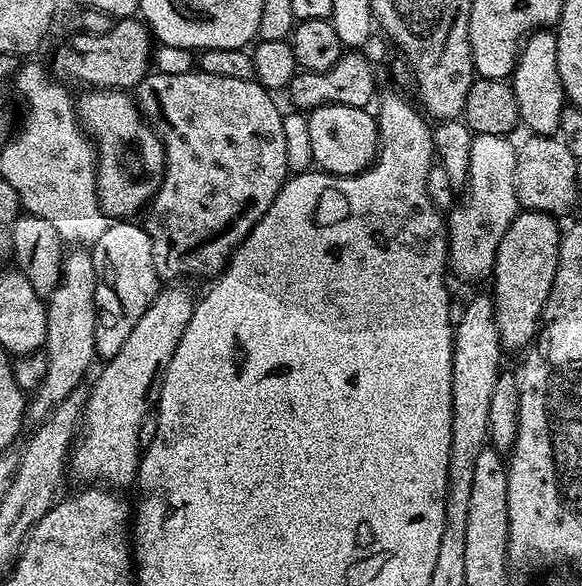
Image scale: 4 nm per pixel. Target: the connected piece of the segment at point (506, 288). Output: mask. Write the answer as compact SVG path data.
M521 210L515 216L511 228L507 228L507 236L503 236L499 244L491 273L491 297L501 345L506 351L524 351L536 339L537 331L543 325L541 313L545 311L547 296L551 296L557 261L561 259L559 248L563 230L557 227L557 222L558 219L552 214Z

